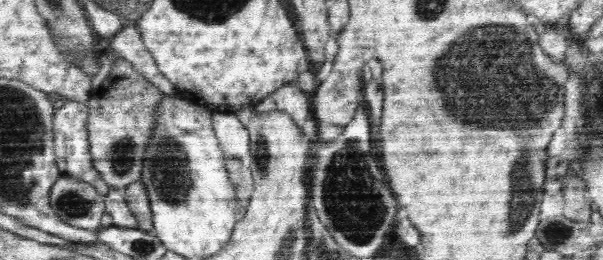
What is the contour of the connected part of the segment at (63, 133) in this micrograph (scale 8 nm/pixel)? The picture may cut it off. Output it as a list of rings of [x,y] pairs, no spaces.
[[[75,100],[65,102],[61,108],[56,109],[53,119],[54,127],[54,153],[58,169],[63,175],[77,177],[90,185],[93,185],[100,194],[106,195],[112,186],[108,185],[100,173],[94,168],[92,156],[90,155],[89,134],[87,131],[88,106]]]

